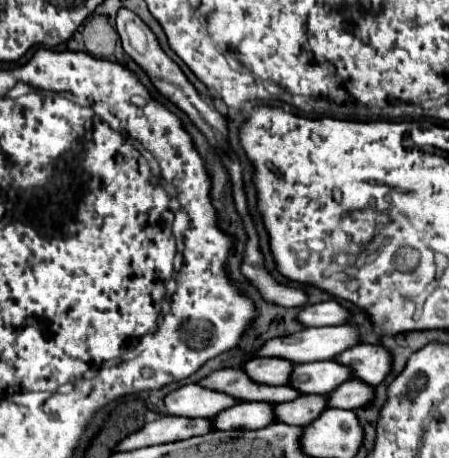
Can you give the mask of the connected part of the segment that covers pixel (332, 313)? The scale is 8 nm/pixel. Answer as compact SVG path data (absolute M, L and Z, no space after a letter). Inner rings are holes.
M326 301L318 305L308 305L300 309L298 323L304 327L326 327L326 325L342 325L348 319L348 311L340 307L336 301Z

